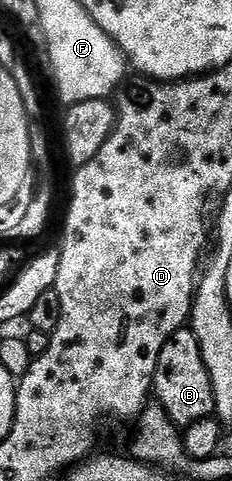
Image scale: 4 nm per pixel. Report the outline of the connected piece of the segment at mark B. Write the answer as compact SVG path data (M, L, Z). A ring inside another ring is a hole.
M189 327L180 329L160 350L160 362L156 362L153 395L157 403L168 414L168 418L179 429L186 429L190 424L208 420L214 416L214 399L212 398L212 378L208 378L208 366L200 358L200 342L196 342Z

